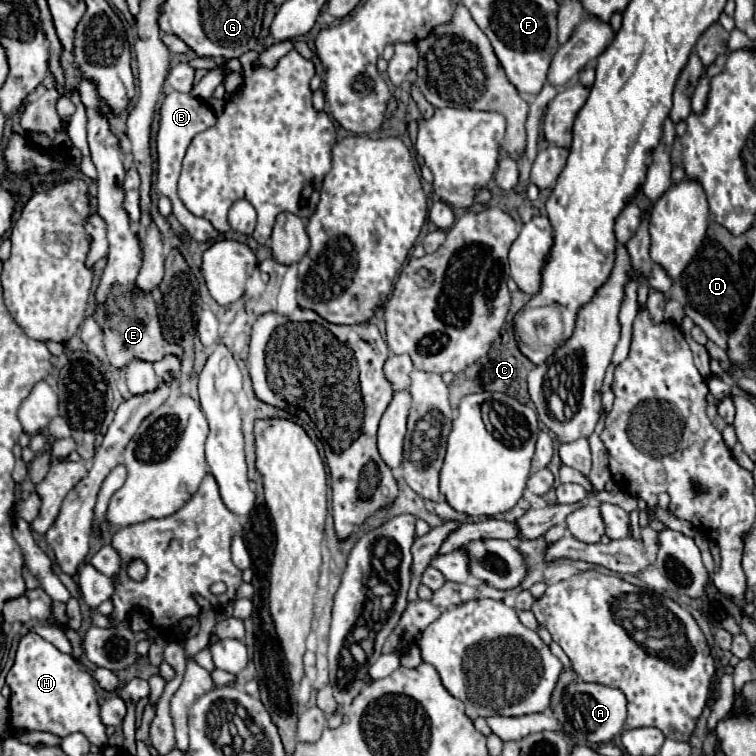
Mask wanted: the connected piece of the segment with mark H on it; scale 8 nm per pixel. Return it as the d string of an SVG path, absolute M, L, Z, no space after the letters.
M28 633L20 639L16 661L6 677L6 683L12 691L12 731L50 731L58 737L66 737L78 731L84 733L92 745L108 745L104 725L98 717L98 697L94 689L94 679L86 671L80 671L80 665L72 659L72 655L60 653L40 635Z

